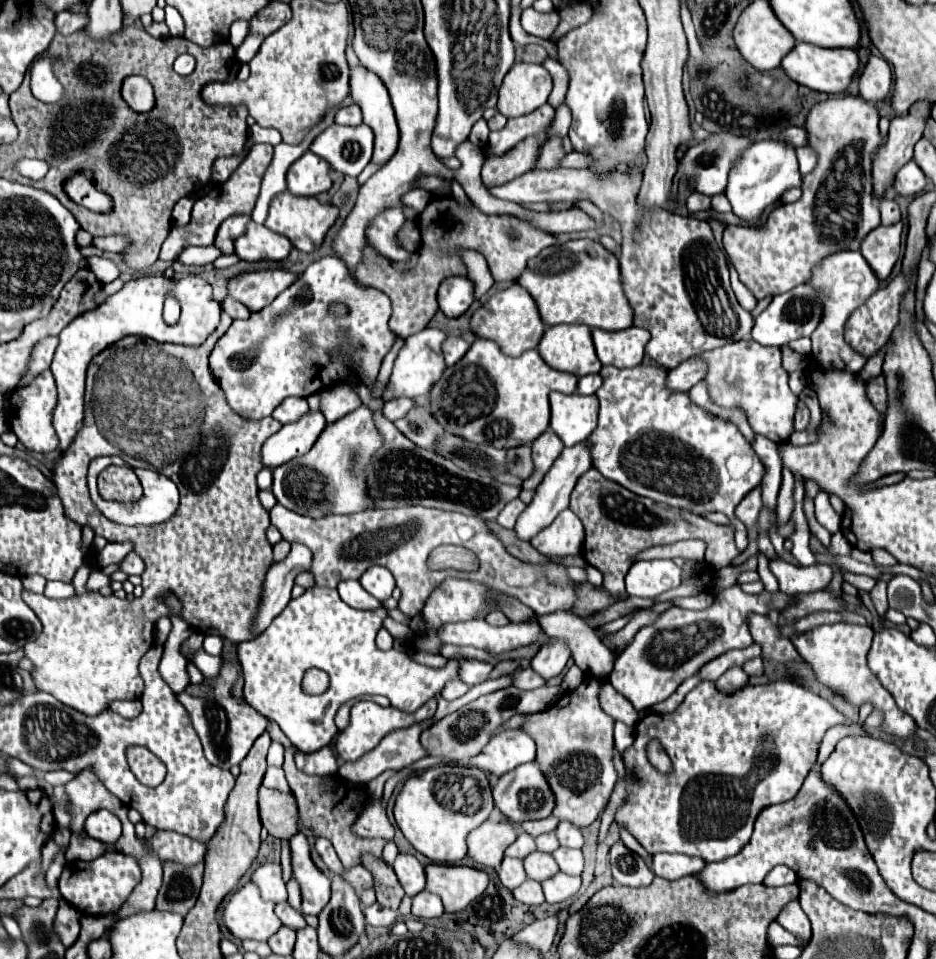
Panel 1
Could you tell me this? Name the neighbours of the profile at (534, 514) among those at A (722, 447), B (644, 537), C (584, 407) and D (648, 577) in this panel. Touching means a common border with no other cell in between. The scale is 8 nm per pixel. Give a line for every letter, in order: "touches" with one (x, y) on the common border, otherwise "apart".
A: touches (590, 453)
B: touches (575, 485)
C: touches (575, 443)
D: apart

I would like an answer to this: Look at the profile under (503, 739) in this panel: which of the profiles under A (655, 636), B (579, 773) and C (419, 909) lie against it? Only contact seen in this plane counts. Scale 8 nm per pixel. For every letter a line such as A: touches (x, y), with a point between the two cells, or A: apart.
A: apart
B: touches (533, 738)
C: apart

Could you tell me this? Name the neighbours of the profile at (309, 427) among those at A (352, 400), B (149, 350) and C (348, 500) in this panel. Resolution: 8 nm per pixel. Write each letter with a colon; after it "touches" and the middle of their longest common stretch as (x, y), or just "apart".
A: touches (324, 416)
B: touches (266, 442)
C: touches (304, 452)

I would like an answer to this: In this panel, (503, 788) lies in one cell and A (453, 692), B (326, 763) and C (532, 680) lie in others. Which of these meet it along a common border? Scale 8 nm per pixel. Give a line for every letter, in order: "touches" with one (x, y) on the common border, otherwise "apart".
A: apart
B: apart
C: apart

